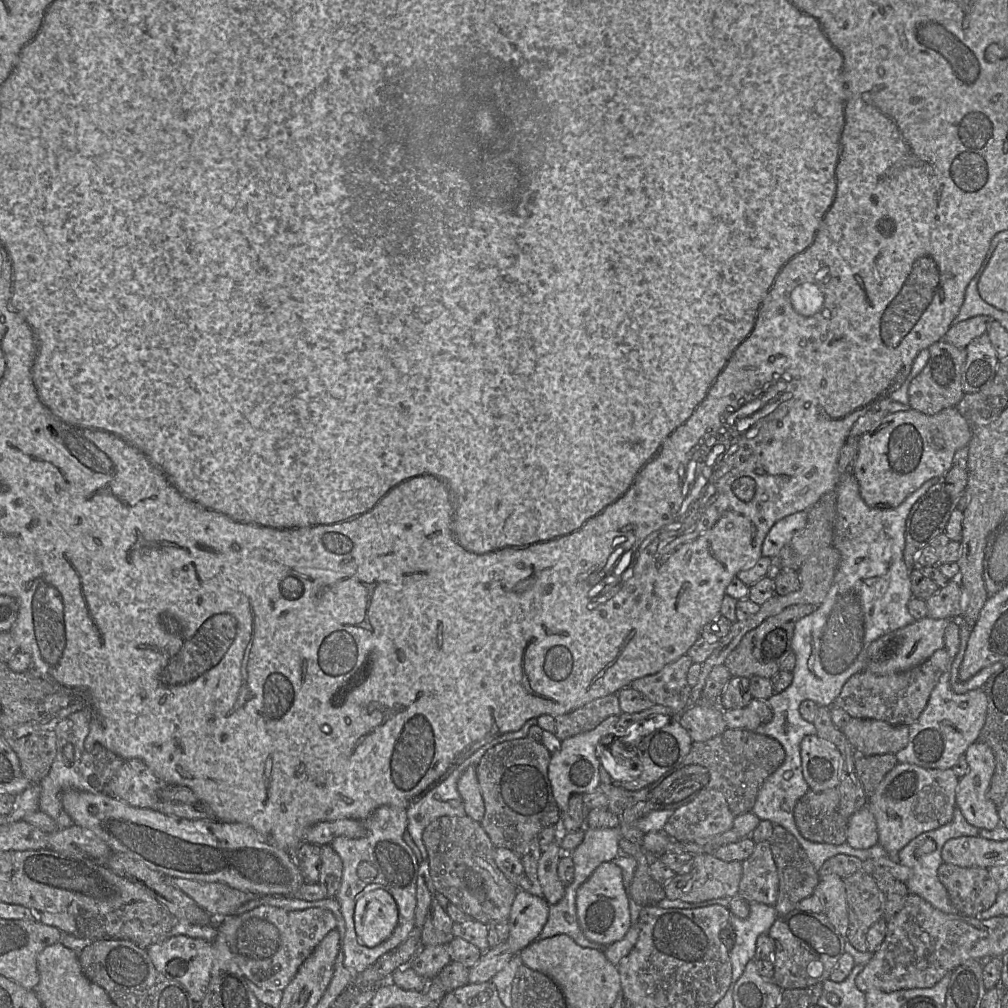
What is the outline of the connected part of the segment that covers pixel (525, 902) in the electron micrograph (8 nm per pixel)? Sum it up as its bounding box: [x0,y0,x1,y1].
[507,889,549,954]

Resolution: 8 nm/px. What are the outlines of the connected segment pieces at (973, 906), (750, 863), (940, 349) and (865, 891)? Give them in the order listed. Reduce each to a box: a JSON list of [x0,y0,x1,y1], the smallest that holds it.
[[938,863,1000,917],[738,841,779,906],[908,339,966,415],[843,871,883,952]]

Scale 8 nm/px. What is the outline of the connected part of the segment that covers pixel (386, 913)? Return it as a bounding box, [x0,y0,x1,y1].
[354,889,397,948]

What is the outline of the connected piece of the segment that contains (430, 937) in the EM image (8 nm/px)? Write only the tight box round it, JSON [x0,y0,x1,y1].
[420,900,455,947]

